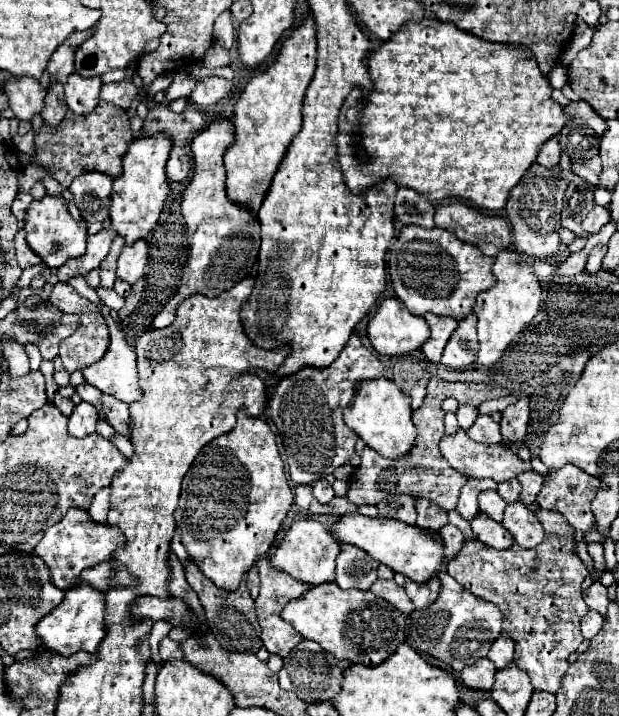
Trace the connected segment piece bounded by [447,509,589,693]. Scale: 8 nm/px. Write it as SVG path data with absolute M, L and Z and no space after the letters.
M539 509L537 517L545 529L545 541L535 549L511 545L511 549L499 551L487 549L481 541L465 541L461 551L447 563L447 573L473 595L501 609L503 633L515 641L515 665L527 671L535 689L557 693L569 667L567 659L583 641L579 621L589 607L583 601L581 581L589 571L585 571L583 561L575 555L575 529L567 519L561 513L545 509Z

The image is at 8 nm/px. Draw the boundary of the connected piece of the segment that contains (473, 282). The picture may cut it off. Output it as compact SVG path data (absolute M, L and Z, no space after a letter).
M407 225L401 229L399 237L393 239L387 255L387 269L391 273L395 295L411 313L435 313L461 321L467 313L473 313L477 295L495 285L491 273L493 261L495 259L483 255L477 245L459 241L455 233L447 229L421 229L417 225Z

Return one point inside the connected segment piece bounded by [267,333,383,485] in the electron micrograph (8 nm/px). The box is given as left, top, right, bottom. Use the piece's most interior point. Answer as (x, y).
(307, 407)

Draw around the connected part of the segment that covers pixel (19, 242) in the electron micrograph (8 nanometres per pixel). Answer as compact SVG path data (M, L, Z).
M23 229L17 231L17 235L15 235L15 253L17 253L17 263L21 269L27 269L27 267L41 263L41 257L27 245Z

